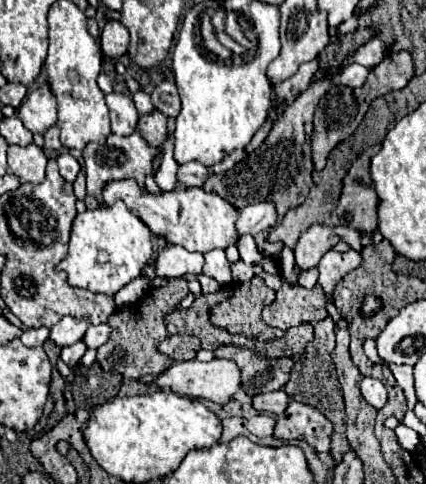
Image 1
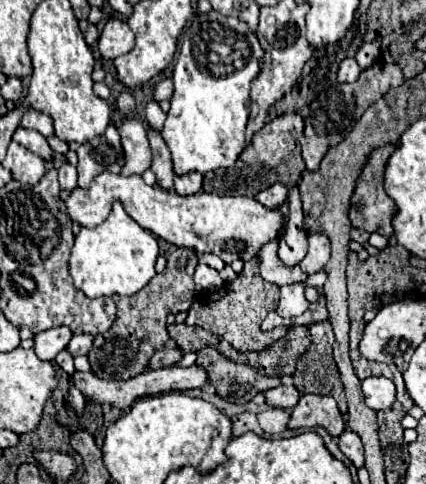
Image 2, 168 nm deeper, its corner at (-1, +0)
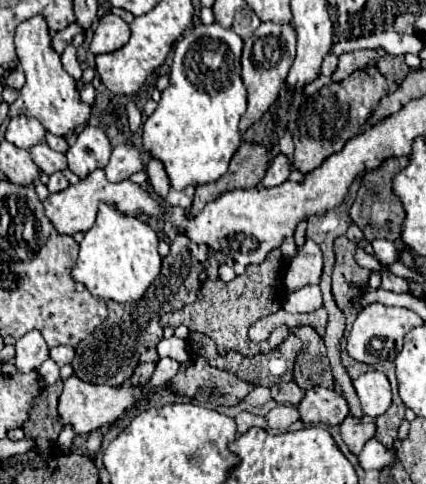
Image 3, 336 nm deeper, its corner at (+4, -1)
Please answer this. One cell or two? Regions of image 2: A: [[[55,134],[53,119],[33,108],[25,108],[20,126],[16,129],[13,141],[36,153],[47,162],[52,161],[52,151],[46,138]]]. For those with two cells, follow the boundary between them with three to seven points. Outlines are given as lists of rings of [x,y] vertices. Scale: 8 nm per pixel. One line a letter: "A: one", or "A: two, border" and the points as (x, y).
A: two, border (20, 126), (34, 129), (45, 138)

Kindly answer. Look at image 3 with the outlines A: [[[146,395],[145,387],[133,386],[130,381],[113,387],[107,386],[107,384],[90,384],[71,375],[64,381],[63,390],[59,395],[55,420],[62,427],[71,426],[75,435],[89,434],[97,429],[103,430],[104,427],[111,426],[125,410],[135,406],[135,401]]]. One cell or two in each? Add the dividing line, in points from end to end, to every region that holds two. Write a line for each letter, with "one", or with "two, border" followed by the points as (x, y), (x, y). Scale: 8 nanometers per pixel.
A: one

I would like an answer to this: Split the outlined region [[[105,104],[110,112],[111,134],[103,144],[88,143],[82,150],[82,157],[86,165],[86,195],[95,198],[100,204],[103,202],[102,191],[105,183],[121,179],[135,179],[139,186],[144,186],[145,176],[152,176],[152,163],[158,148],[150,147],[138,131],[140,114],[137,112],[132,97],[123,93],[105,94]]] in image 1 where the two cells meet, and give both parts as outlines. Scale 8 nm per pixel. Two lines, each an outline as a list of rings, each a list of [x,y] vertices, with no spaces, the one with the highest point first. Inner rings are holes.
[[[123,93],[105,94],[105,104],[110,112],[111,132],[115,135],[129,136],[138,130],[140,114],[132,97]]]
[[[136,130],[129,136],[109,134],[103,144],[88,143],[82,150],[82,157],[86,165],[86,195],[95,198],[100,204],[103,202],[102,191],[105,183],[121,179],[135,179],[139,186],[144,186],[145,176],[152,176],[152,163],[158,148],[150,147],[143,136]]]

